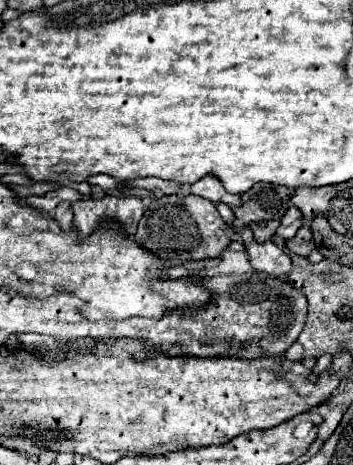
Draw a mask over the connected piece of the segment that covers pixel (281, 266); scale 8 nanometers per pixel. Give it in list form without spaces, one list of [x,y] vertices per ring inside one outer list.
[[[248,227],[240,229],[246,253],[250,257],[250,263],[256,271],[264,271],[270,275],[286,275],[292,271],[292,259],[288,253],[284,253],[274,241],[256,243],[252,231]]]

